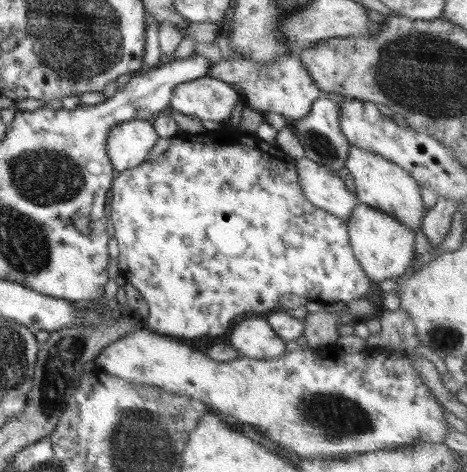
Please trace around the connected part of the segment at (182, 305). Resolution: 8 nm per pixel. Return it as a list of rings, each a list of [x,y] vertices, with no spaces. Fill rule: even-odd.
[[[227,129],[205,131],[201,135],[182,134],[173,138],[169,150],[152,162],[144,162],[135,168],[123,171],[113,179],[112,202],[110,202],[110,219],[115,228],[118,241],[118,264],[122,278],[144,297],[148,303],[149,314],[147,328],[152,332],[170,335],[185,340],[200,338],[204,335],[222,336],[238,320],[243,320],[256,312],[268,312],[280,307],[280,298],[284,294],[306,296],[309,301],[328,304],[328,302],[350,302],[367,298],[373,282],[369,279],[358,260],[353,255],[349,244],[347,220],[339,218],[326,210],[313,206],[300,187],[296,171],[296,159],[290,154],[282,154],[275,144],[261,141],[256,135],[245,132],[232,132]]]

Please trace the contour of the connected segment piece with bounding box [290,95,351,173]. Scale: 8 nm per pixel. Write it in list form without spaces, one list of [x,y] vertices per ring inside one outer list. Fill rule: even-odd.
[[[321,95],[317,100],[314,100],[310,114],[306,118],[290,123],[298,141],[304,148],[305,158],[337,173],[345,167],[351,150],[350,143],[342,132],[338,118],[340,118],[340,103]]]

